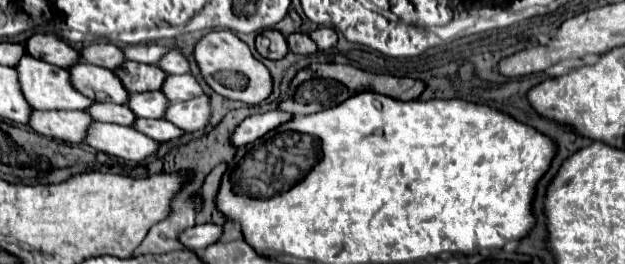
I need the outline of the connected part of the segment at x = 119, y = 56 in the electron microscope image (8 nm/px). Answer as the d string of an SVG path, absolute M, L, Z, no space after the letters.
M93 43L89 47L81 49L81 59L85 59L91 65L99 65L105 69L117 69L117 65L123 63L123 53L113 43Z

